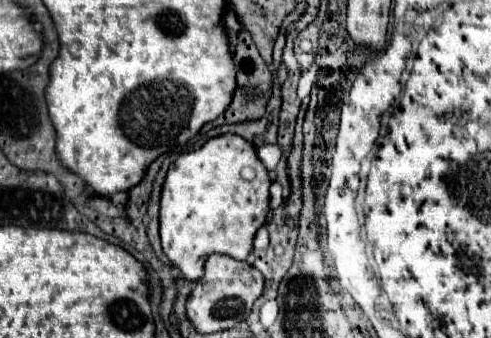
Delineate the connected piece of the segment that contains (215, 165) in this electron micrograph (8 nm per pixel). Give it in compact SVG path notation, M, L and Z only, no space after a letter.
M231 133L209 139L201 149L185 153L171 163L161 189L159 235L163 253L169 257L171 265L179 269L183 279L197 281L203 275L205 257L211 253L223 253L235 259L245 259L249 255L253 237L265 223L265 215L269 211L269 185L271 179L263 163L257 159L253 145Z

